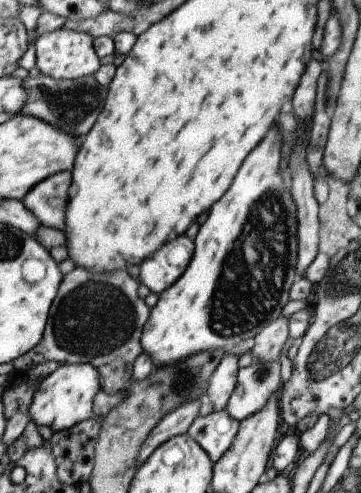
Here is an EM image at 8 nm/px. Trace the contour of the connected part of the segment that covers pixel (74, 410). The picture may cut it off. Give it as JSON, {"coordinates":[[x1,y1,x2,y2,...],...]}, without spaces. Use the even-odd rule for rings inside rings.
{"coordinates":[[62,364,37,383,31,397,28,415,31,424,64,431,92,414,92,400,98,391,98,372,90,364]]}

